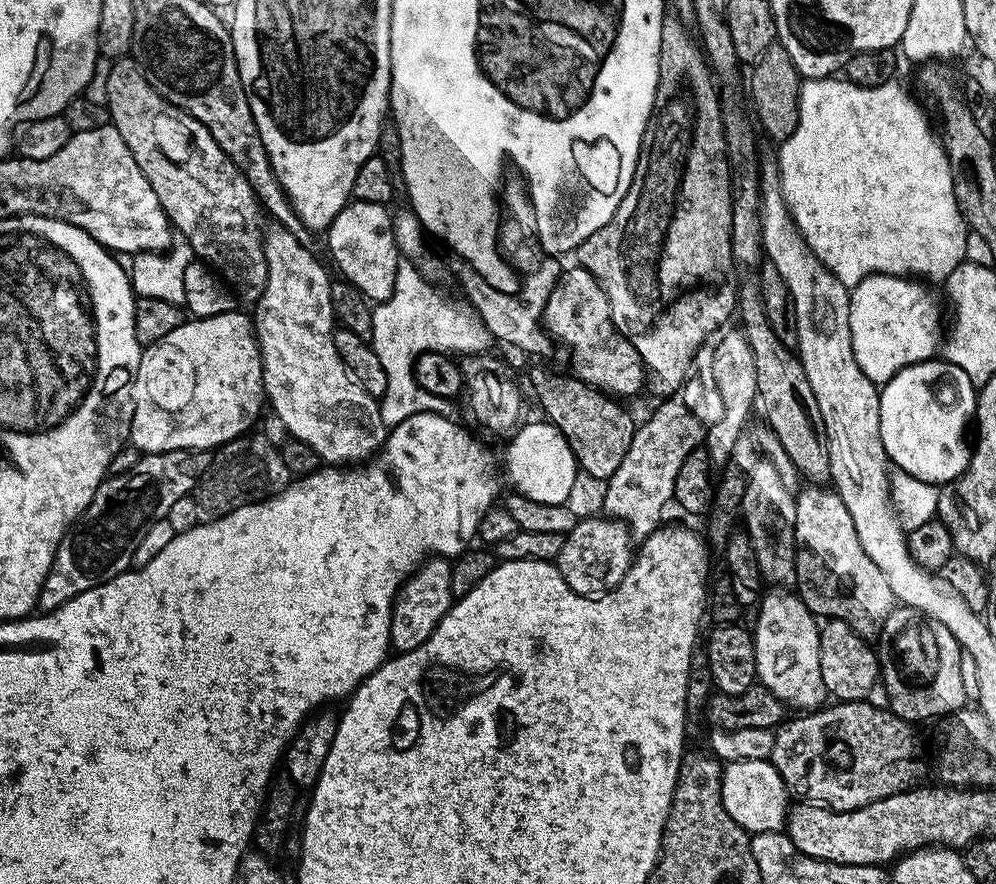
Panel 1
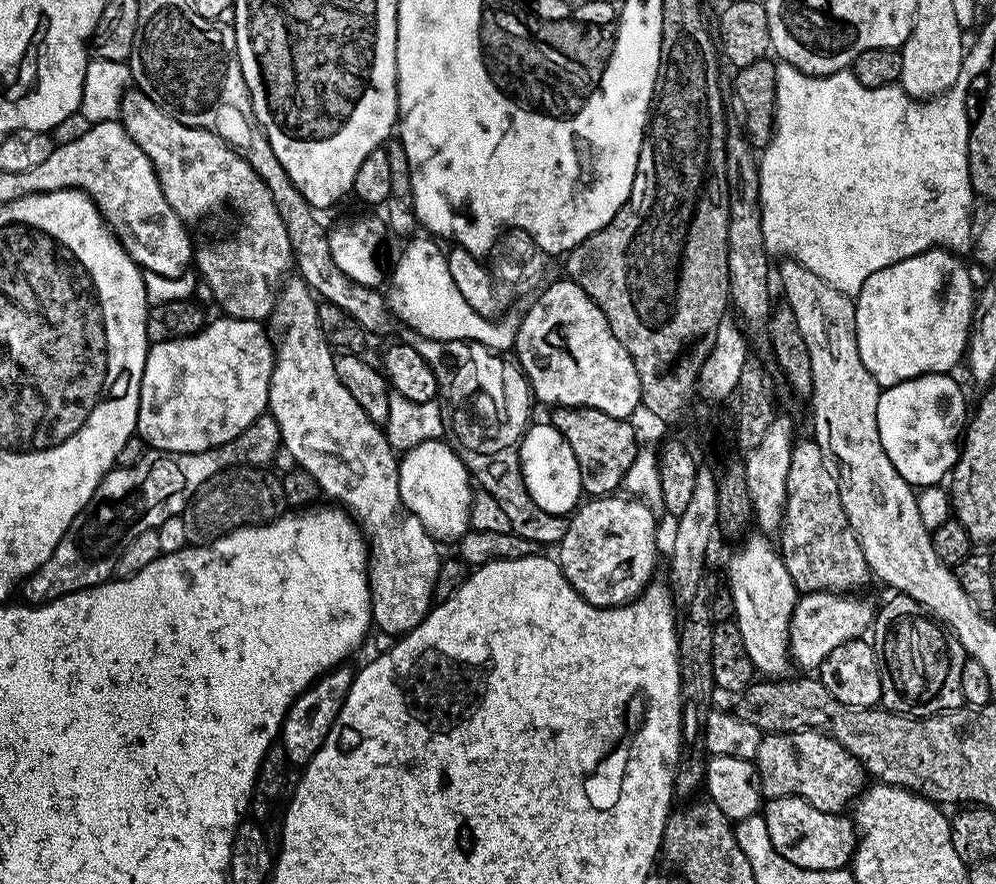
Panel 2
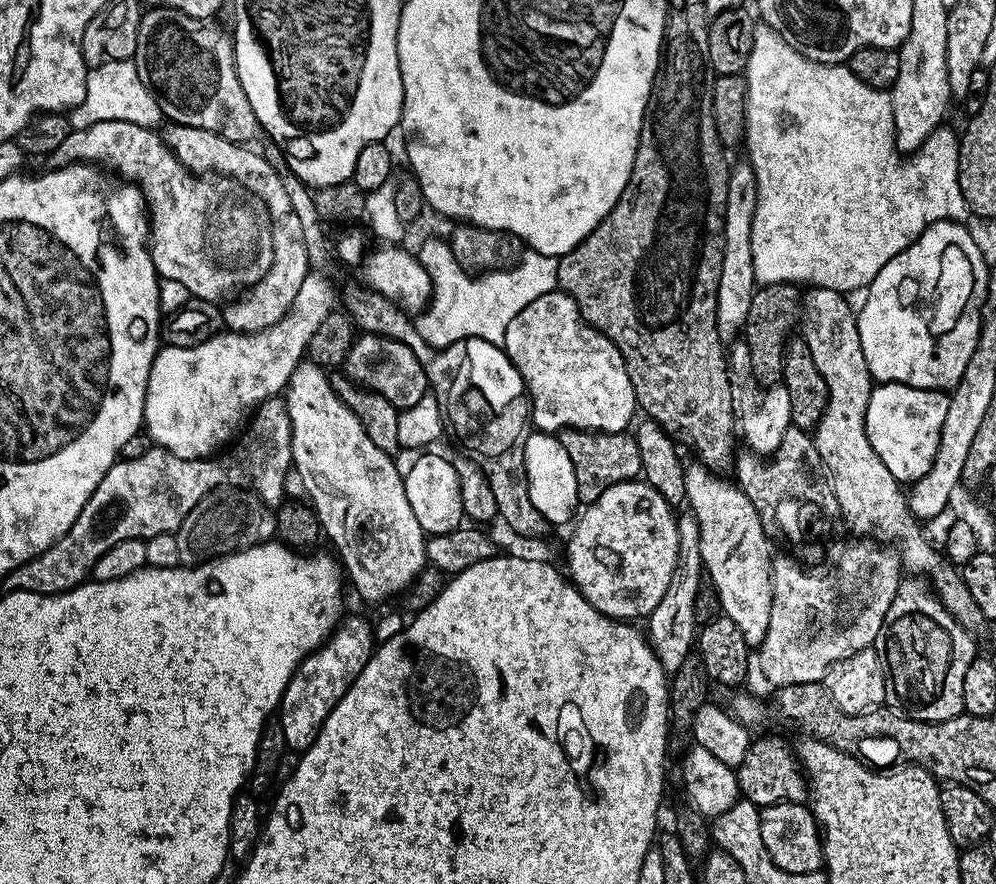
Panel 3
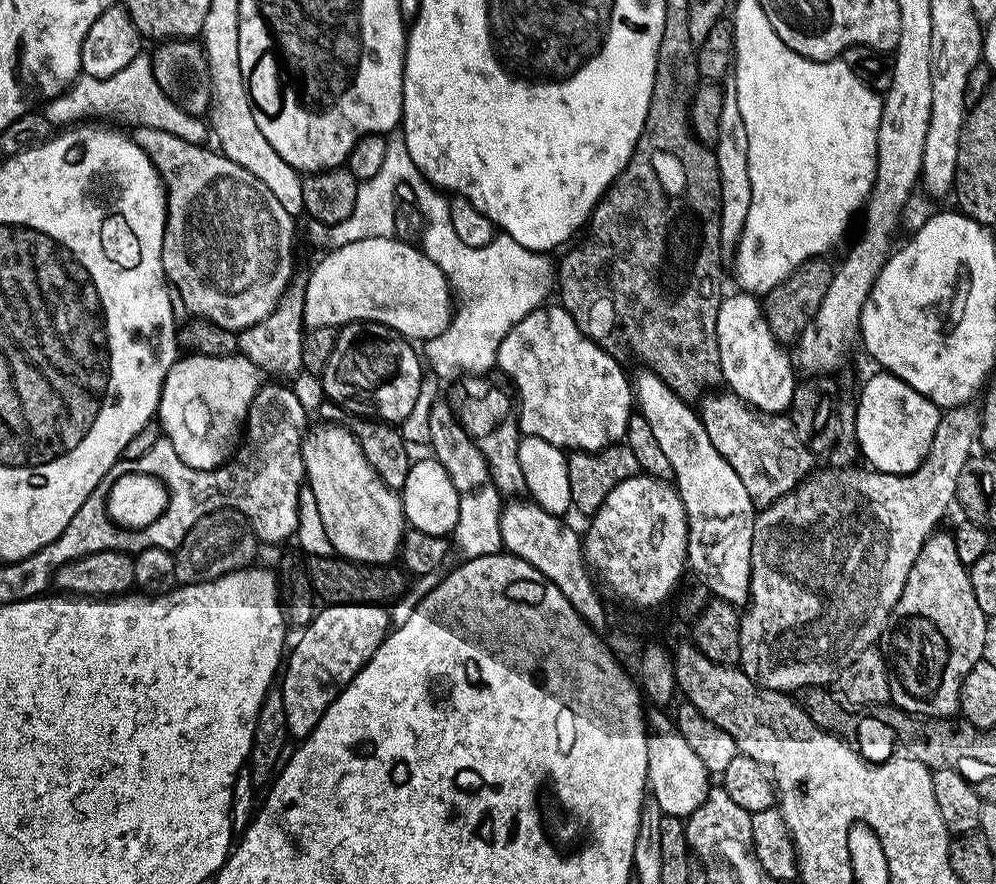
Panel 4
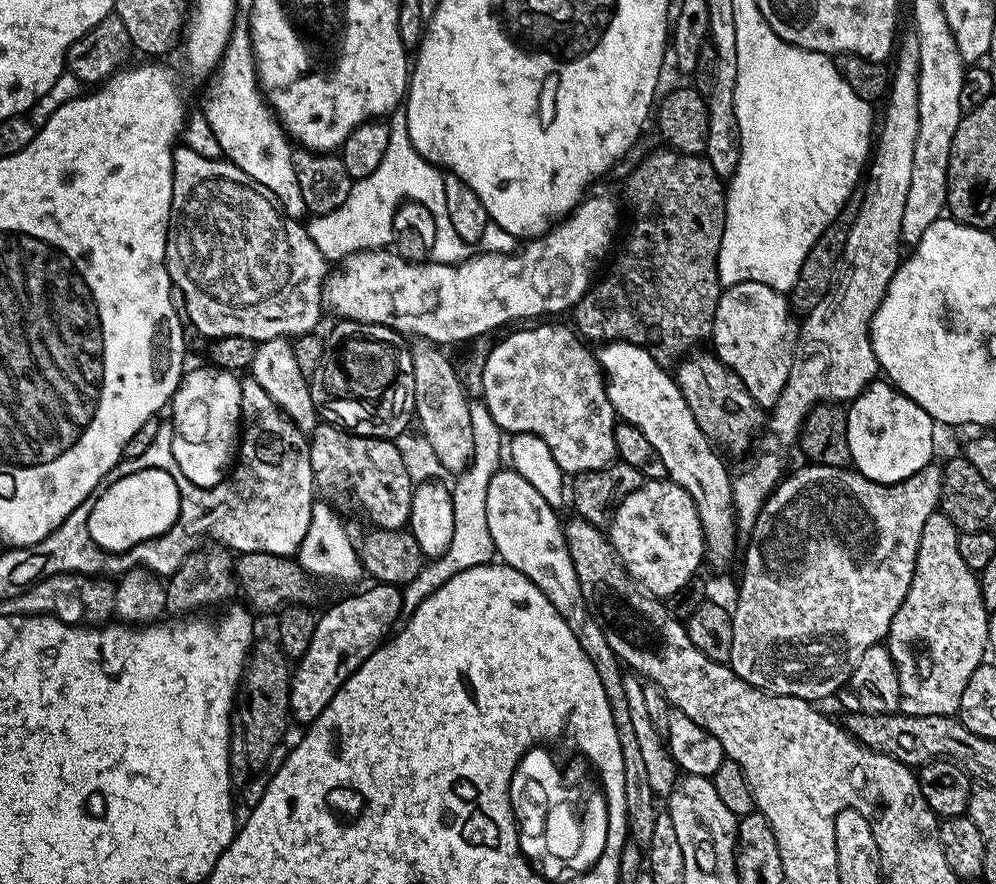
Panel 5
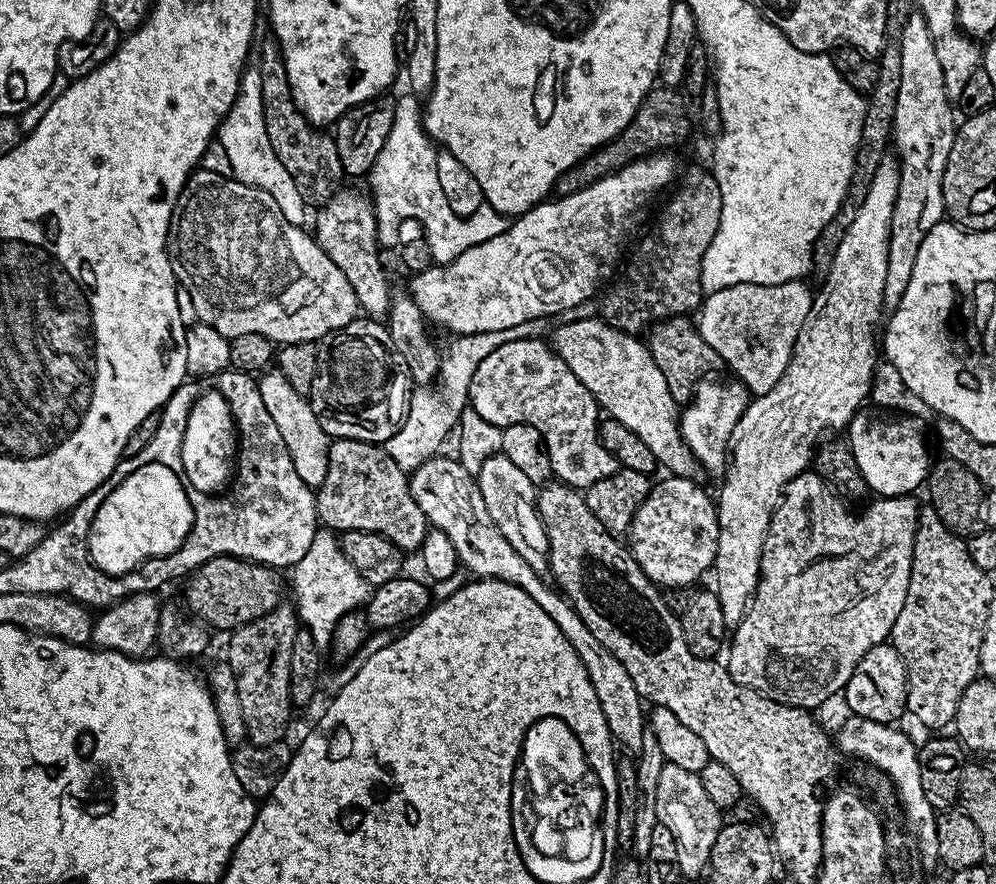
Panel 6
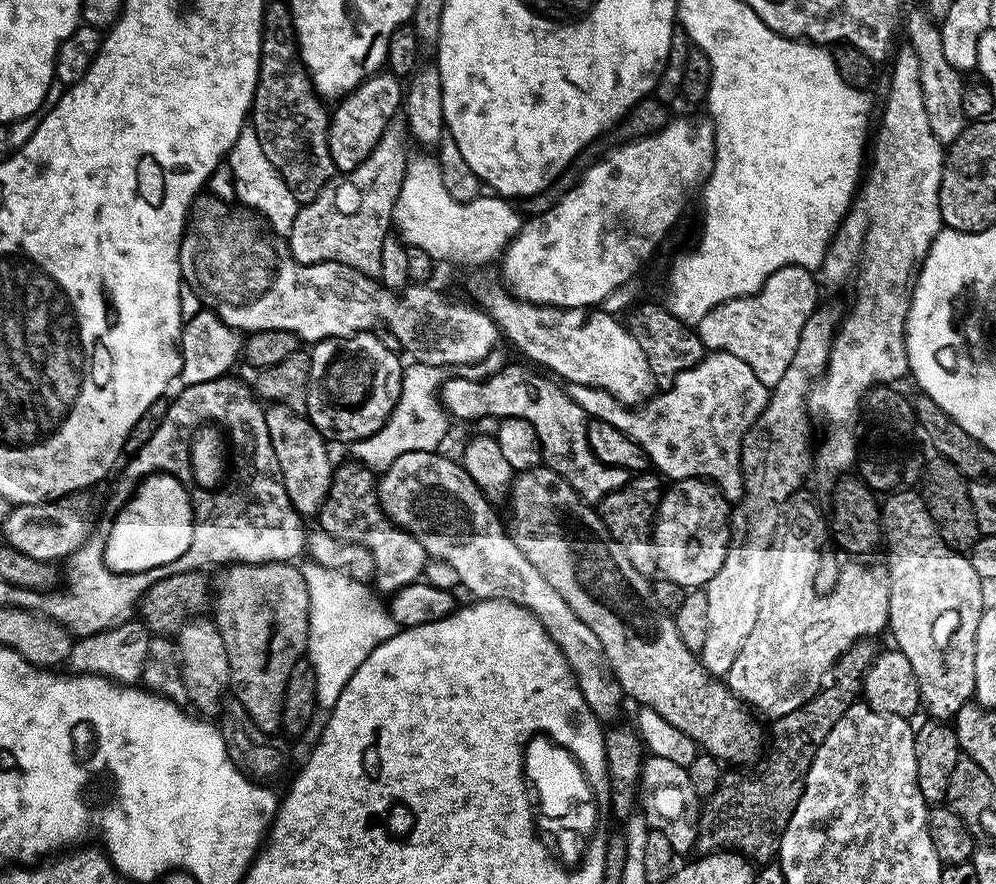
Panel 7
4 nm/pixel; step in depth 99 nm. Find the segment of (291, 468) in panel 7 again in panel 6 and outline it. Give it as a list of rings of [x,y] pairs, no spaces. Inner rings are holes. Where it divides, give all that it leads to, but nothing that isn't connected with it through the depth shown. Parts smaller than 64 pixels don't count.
[[[278,370],[265,371],[259,377],[258,383],[263,405],[266,406],[267,413],[274,418],[274,423],[278,426],[283,441],[286,442],[286,450],[290,454],[290,462],[294,462],[294,470],[298,472],[298,478],[302,478],[302,482],[310,489],[319,488],[320,483],[326,478],[328,469],[330,438],[326,430],[322,430],[309,397],[298,394]]]

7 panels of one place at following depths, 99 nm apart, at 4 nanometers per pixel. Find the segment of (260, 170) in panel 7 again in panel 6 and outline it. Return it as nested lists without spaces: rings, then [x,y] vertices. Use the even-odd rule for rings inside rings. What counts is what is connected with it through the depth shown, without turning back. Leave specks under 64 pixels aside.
[[[245,67],[240,78],[240,89],[234,98],[234,106],[230,106],[220,122],[218,141],[226,150],[227,158],[230,158],[235,179],[270,194],[270,198],[278,202],[278,210],[282,210],[282,218],[286,218],[286,222],[298,225],[305,223],[306,205],[302,194],[298,194],[298,186],[294,186],[290,170],[286,170],[286,166],[278,162],[278,154],[274,154],[270,138],[266,138],[266,118],[262,114],[262,74],[259,67]]]

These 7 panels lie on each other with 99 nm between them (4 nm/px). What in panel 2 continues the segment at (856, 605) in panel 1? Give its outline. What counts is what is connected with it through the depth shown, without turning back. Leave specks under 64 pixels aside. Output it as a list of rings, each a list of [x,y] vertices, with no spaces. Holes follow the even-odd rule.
[[[797,439],[792,446],[790,474],[788,475],[788,501],[784,507],[784,523],[779,533],[778,548],[784,558],[784,565],[792,581],[801,593],[838,592],[841,594],[860,590],[870,580],[868,563],[862,554],[862,546],[848,525],[846,510],[840,497],[840,481],[830,463],[829,457],[818,447],[815,439]]]

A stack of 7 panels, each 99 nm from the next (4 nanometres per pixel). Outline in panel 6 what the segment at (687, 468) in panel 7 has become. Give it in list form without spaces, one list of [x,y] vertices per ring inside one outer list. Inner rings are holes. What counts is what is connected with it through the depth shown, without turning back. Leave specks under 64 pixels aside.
[[[705,378],[692,391],[692,399],[683,405],[679,413],[680,433],[690,446],[697,465],[704,468],[716,478],[723,477],[724,469],[728,466],[730,451],[730,434],[734,434],[734,426],[738,426],[738,418],[748,409],[750,393],[748,387],[740,380],[716,380],[720,378]]]

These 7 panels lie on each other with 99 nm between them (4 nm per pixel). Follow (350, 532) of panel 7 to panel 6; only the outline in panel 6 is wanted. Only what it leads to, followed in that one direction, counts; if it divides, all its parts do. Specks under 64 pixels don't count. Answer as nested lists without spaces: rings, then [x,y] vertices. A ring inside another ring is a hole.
[[[333,439],[328,446],[326,478],[314,492],[317,521],[337,534],[350,530],[373,532],[392,542],[401,553],[415,553],[424,544],[424,533],[430,525],[414,502],[408,481],[406,472],[381,445]]]

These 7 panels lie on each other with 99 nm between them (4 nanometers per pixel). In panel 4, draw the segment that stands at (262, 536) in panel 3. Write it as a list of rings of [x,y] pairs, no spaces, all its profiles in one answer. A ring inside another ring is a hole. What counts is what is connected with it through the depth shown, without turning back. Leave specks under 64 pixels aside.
[[[212,510],[201,515],[185,536],[180,548],[175,552],[174,574],[176,584],[197,584],[247,568],[256,556],[258,541],[255,532],[236,512]],[[212,512],[212,513],[210,513]],[[209,515],[209,516],[208,516]]]

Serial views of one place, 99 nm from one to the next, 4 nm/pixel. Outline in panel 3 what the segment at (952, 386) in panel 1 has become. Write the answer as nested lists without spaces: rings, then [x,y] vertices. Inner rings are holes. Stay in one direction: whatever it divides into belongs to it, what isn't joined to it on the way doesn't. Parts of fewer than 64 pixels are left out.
[[[881,383],[873,387],[870,402],[866,406],[866,436],[870,438],[870,446],[874,446],[874,454],[882,458],[886,470],[890,470],[890,474],[894,474],[896,480],[915,482],[934,466],[942,438],[942,424],[946,422],[948,398],[949,393],[939,388],[915,388],[905,384]]]

